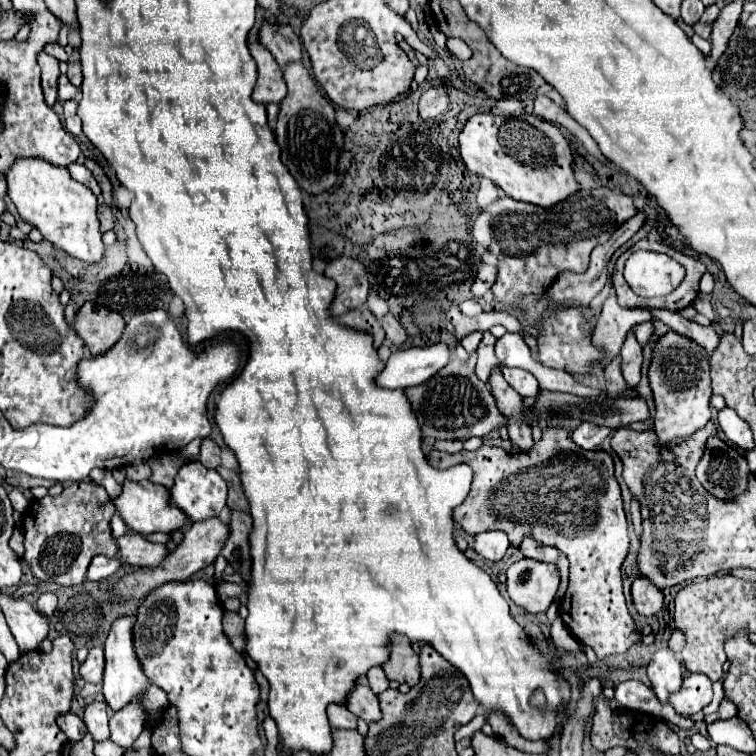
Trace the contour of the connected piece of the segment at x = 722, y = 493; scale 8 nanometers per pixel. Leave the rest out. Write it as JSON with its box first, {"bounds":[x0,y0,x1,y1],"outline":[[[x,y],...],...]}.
{"bounds":[697,437,747,499],"outline":[[[713,437],[697,465],[697,479],[711,495],[727,499],[747,487],[747,471],[745,457],[723,439]]]}

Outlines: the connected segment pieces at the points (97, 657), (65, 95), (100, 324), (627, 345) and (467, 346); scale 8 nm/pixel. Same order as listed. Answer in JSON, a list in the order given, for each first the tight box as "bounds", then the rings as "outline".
[{"bounds":[79,647,103,683],"outline":[[[93,647],[89,657],[79,665],[79,677],[87,683],[101,683],[103,679],[103,647]]]},{"bounds":[59,75,77,101],"outline":[[[61,75],[59,77],[59,101],[69,101],[77,97],[77,87],[73,87],[67,79],[67,75]]]},{"bounds":[73,301,125,355],"outline":[[[87,301],[77,311],[73,329],[83,339],[89,353],[99,355],[111,349],[111,345],[115,345],[115,341],[125,329],[125,321],[119,313]]]},{"bounds":[621,331,643,387],"outline":[[[629,331],[627,337],[625,337],[625,343],[621,347],[621,369],[623,369],[625,381],[631,387],[635,387],[639,383],[639,379],[641,379],[641,361],[643,361],[641,345],[635,339],[633,331]]]},{"bounds":[461,331,483,353],"outline":[[[476,331],[461,340],[461,345],[469,353],[476,351],[478,344],[480,343],[483,336],[483,332]]]}]

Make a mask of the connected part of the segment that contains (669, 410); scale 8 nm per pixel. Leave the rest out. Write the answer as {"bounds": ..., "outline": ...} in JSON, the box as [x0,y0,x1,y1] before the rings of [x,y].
{"bounds":[649,331,711,443],"outline":[[[667,331],[655,341],[649,363],[649,385],[655,399],[655,433],[661,443],[689,437],[711,419],[711,377],[709,377],[709,353],[693,339]]]}

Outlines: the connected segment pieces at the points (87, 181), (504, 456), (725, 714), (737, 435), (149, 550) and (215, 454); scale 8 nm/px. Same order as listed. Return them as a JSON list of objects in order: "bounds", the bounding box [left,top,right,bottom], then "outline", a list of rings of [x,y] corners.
[{"bounds":[67,163,101,197],"outline":[[[71,163],[71,165],[67,165],[67,171],[71,173],[71,177],[73,177],[75,181],[87,185],[87,187],[97,195],[97,197],[101,195],[101,189],[99,189],[95,177],[91,175],[91,171],[89,171],[85,165],[81,165],[81,163]]]},{"bounds":[429,429,639,659],"outline":[[[547,429],[531,453],[509,455],[499,447],[483,445],[477,451],[463,449],[459,453],[433,449],[429,461],[437,469],[457,463],[467,463],[473,469],[471,491],[453,513],[453,519],[469,535],[503,529],[511,545],[519,547],[523,537],[531,533],[531,537],[555,545],[567,555],[569,589],[561,601],[561,619],[579,643],[593,647],[599,659],[625,653],[639,643],[639,629],[627,611],[621,587],[621,565],[629,551],[629,535],[609,453],[601,449],[585,451],[571,441],[567,431]]]},{"bounds":[705,697,737,723],"outline":[[[723,697],[719,709],[717,709],[713,715],[707,715],[705,721],[707,721],[707,723],[715,723],[715,721],[719,721],[719,719],[729,719],[729,717],[733,717],[733,715],[737,715],[735,705],[731,705],[731,701],[727,701],[727,699]]]},{"bounds":[719,407,755,449],"outline":[[[725,407],[723,411],[719,411],[719,427],[725,433],[725,437],[733,441],[737,447],[755,449],[755,443],[751,441],[751,431],[747,429],[747,425],[743,425],[743,421],[737,417],[733,409]]]},{"bounds":[117,533,169,567],"outline":[[[127,533],[117,539],[123,563],[131,567],[155,567],[169,553],[165,545],[151,543],[139,533]]]},{"bounds":[199,437,221,469],"outline":[[[207,437],[201,441],[201,453],[199,453],[199,461],[211,469],[215,469],[219,463],[221,463],[221,449],[219,445]]]}]

